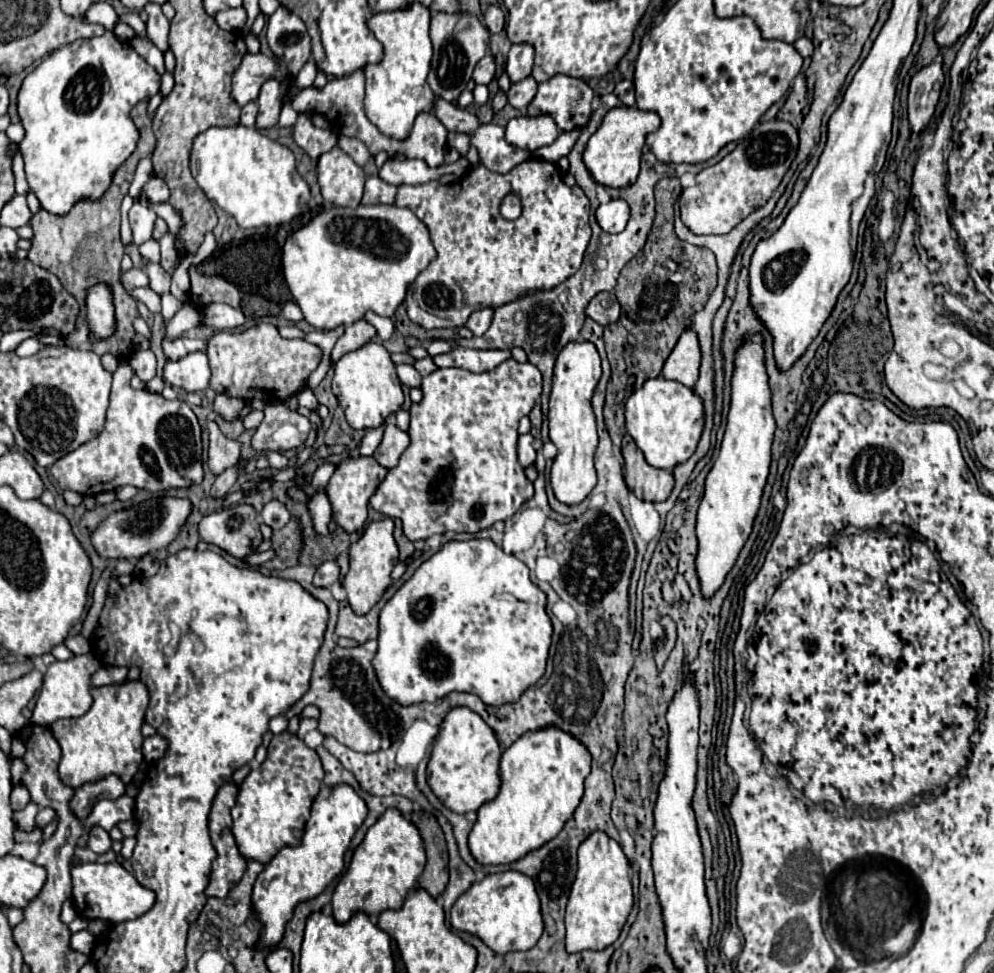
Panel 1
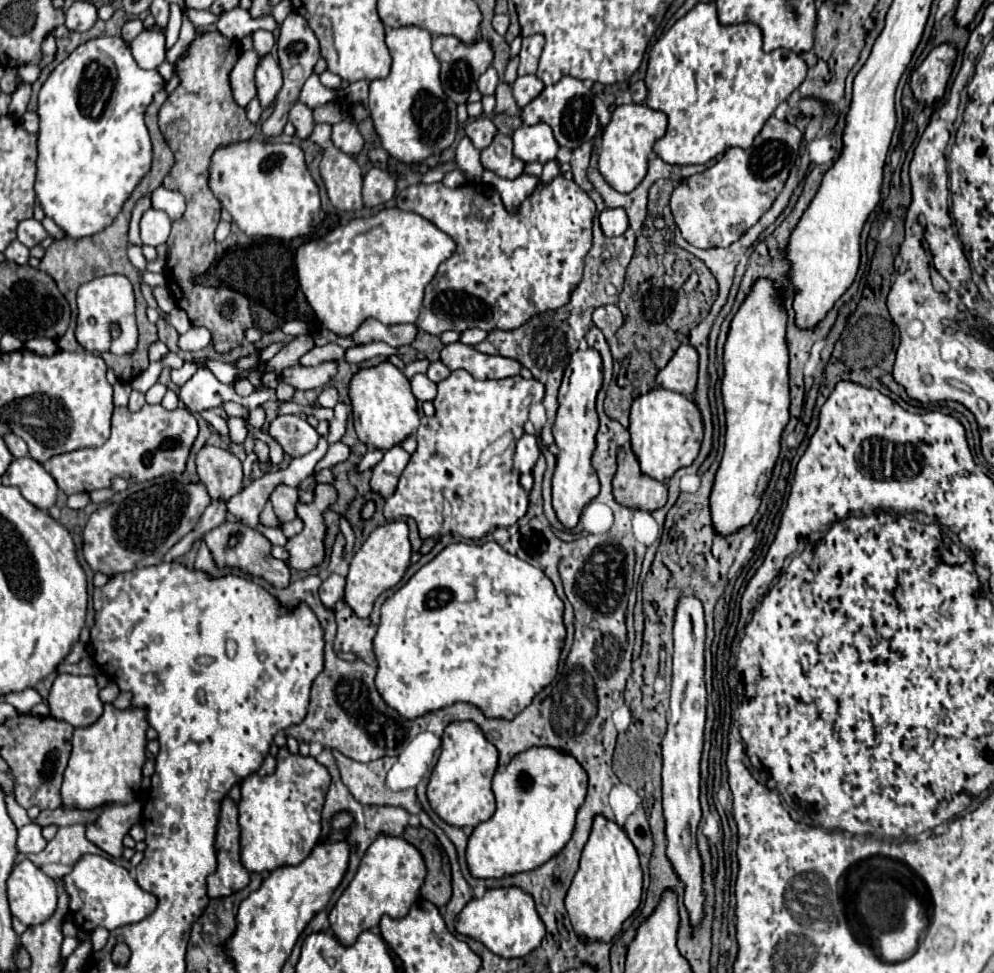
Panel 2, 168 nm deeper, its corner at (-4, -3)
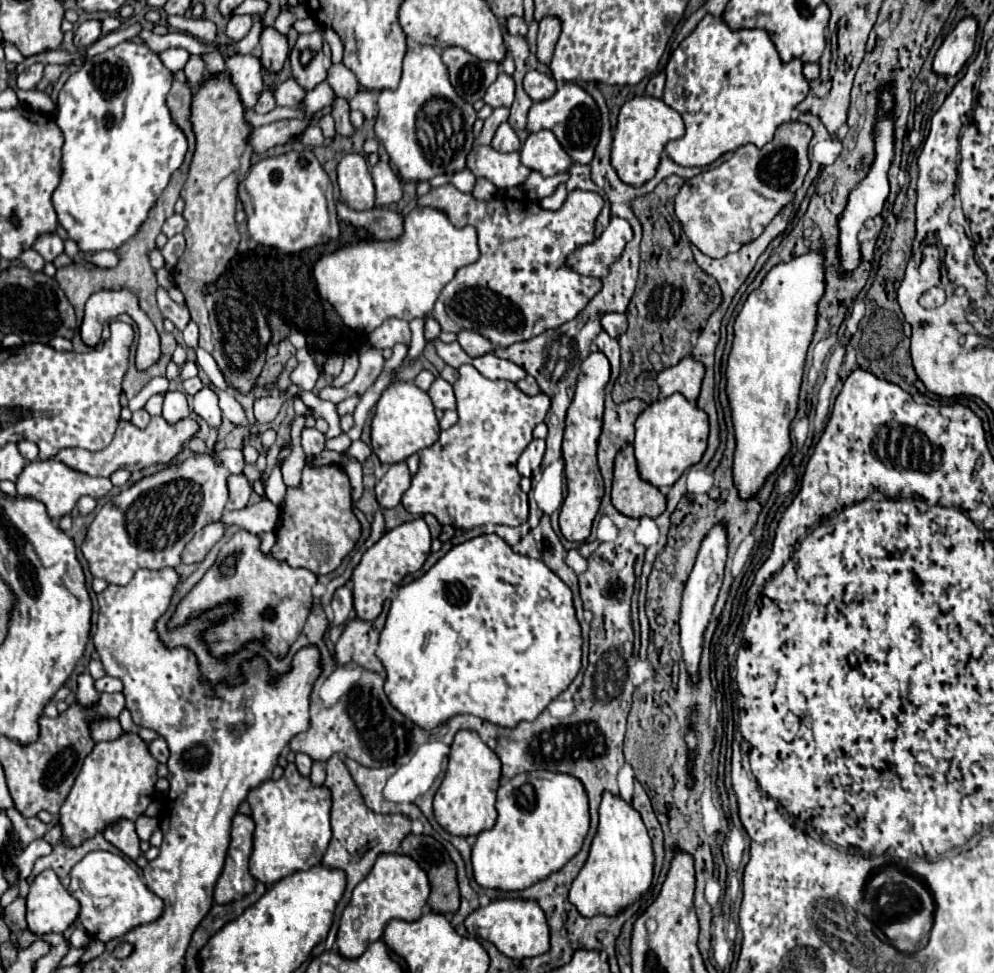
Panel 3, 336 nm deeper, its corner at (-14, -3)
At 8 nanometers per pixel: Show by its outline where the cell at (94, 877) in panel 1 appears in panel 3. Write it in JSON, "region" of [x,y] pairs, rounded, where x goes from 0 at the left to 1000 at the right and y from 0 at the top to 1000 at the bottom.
{"region":[[[93,875],[70,895],[70,920],[80,926],[80,949],[93,965],[111,967],[123,963],[129,955],[153,949],[163,940],[165,926],[157,922],[141,903],[141,899],[111,875]]]}

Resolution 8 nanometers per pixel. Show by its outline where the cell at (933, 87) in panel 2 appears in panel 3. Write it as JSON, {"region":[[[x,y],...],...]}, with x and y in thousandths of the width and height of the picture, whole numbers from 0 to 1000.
{"region":[[[980,17],[968,20],[962,30],[950,40],[940,57],[938,73],[948,79],[960,79],[968,73],[970,65],[980,54],[982,44],[982,22]]]}

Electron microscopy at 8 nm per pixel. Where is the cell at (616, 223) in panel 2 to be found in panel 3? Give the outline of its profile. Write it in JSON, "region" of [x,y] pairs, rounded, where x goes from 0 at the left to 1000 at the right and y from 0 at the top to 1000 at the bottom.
{"region":[[[614,223],[614,231],[608,235],[606,244],[596,252],[588,252],[573,262],[571,272],[592,285],[608,285],[616,268],[620,268],[628,252],[636,246],[636,233],[626,223]]]}

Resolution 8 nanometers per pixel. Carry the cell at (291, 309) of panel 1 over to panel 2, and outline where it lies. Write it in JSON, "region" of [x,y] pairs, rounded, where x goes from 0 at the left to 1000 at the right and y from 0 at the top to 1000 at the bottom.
{"region":[[[292,330],[292,332],[288,332],[288,334],[284,336],[284,340],[286,340],[288,344],[300,346],[300,344],[306,344],[306,342],[310,342],[310,334],[308,334],[306,330]]]}

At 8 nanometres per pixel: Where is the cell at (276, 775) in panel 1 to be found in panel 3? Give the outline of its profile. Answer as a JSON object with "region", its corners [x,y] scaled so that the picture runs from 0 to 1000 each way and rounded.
{"region":[[[296,784],[288,786],[288,794],[280,803],[266,803],[264,807],[256,809],[249,815],[249,825],[254,829],[254,842],[258,846],[256,852],[256,873],[252,881],[252,897],[256,903],[274,910],[282,905],[284,901],[312,893],[314,889],[320,889],[324,885],[324,879],[332,866],[332,829],[334,829],[334,815],[330,809],[314,807],[312,799],[306,799],[300,794],[300,788]]]}

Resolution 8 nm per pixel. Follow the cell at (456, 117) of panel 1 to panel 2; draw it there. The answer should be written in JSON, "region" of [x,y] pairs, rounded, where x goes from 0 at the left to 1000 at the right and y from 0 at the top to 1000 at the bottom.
{"region":[[[481,120],[475,126],[471,126],[471,131],[469,131],[469,139],[475,143],[477,151],[483,155],[489,153],[493,149],[493,145],[497,145],[499,137],[501,137],[501,133],[497,131],[495,122],[491,122],[491,120]]]}

